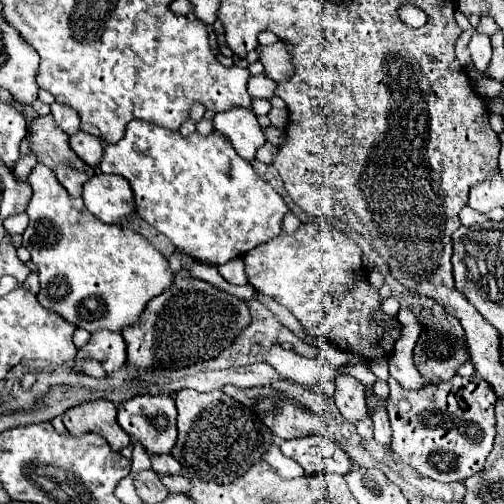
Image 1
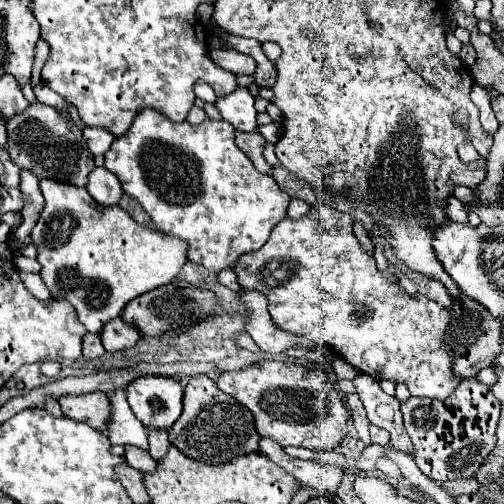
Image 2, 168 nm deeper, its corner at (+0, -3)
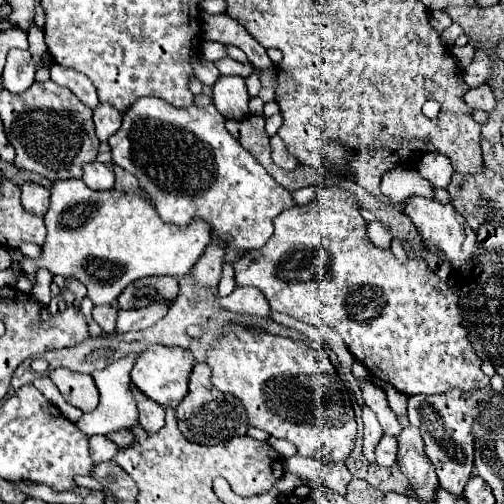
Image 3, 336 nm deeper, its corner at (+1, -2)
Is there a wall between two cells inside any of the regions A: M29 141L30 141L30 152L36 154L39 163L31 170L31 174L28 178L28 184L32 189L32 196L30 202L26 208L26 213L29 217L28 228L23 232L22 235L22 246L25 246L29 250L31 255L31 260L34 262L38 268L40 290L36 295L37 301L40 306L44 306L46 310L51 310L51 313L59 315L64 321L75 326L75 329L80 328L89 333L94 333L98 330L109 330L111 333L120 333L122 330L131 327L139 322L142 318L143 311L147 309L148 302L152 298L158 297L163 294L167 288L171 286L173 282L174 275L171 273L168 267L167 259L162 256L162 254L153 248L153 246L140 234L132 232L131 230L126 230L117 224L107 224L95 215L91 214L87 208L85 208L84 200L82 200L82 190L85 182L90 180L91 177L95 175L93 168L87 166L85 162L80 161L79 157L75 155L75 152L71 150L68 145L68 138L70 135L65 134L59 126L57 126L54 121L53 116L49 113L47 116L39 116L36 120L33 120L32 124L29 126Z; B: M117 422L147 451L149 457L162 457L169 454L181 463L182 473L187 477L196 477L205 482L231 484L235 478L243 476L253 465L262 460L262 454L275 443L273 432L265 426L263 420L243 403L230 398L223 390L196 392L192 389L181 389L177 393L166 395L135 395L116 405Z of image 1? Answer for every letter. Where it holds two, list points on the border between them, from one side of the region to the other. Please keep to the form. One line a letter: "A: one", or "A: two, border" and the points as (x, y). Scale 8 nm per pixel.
A: two, border (39, 163), (42, 162), (52, 171), (59, 184), (72, 197), (81, 197)
B: two, border (173, 394), (177, 413), (175, 418), (177, 436), (170, 455)

